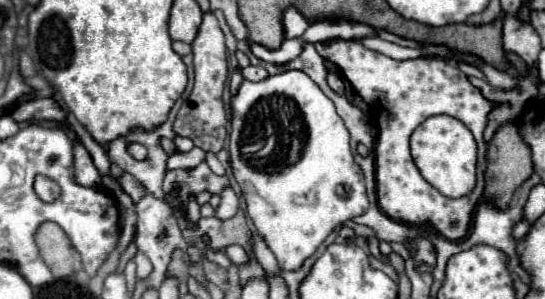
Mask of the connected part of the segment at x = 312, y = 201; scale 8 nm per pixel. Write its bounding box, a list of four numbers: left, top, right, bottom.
[231,69,367,269]

